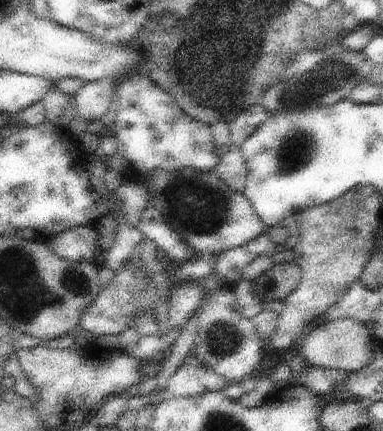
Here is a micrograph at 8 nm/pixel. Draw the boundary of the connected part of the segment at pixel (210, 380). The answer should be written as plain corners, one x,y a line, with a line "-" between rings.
191,348
185,362
179,366
169,380
167,391
170,396
195,397
209,391
223,390
229,385
225,378
207,368

